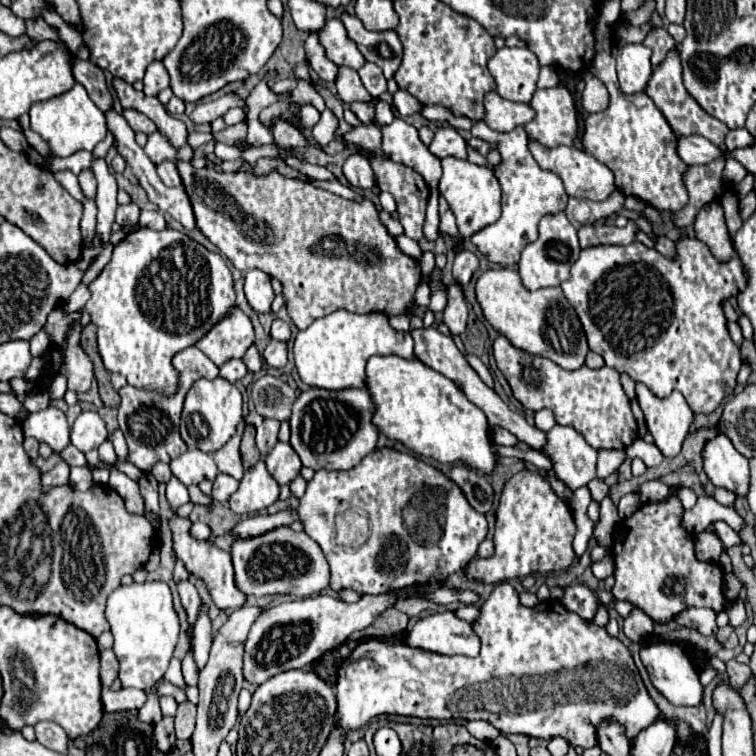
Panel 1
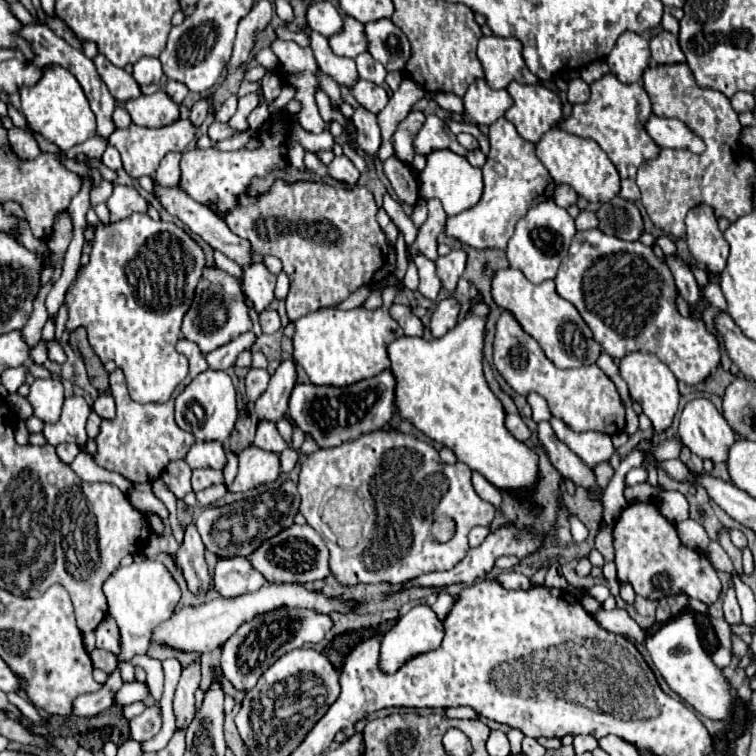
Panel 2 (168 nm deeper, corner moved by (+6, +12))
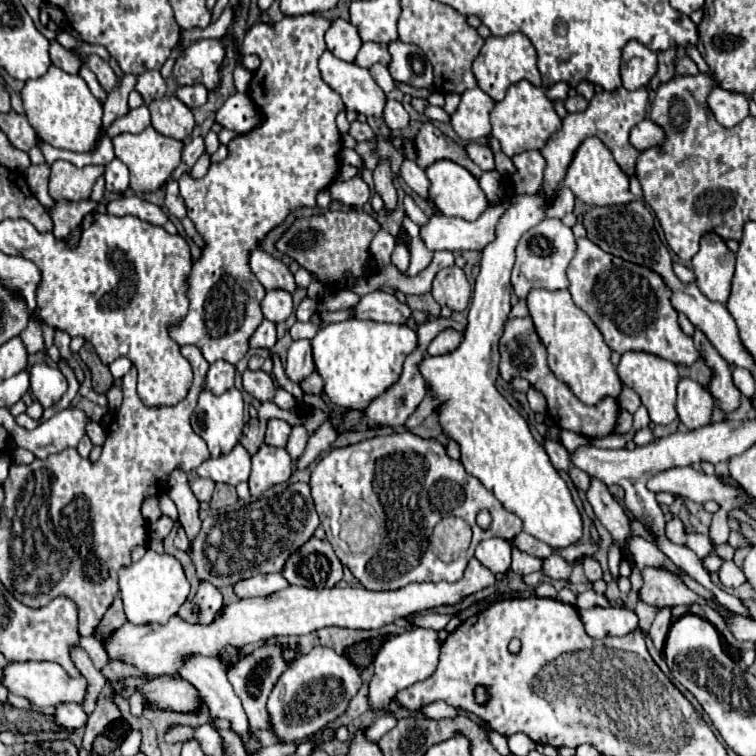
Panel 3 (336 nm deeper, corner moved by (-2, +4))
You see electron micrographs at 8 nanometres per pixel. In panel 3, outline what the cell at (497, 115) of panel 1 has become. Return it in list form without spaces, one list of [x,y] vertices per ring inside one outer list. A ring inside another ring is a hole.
[[[480,88],[466,90],[460,98],[458,110],[450,116],[452,118],[450,126],[466,142],[484,138],[492,132],[490,112],[494,106],[496,106],[496,102]]]

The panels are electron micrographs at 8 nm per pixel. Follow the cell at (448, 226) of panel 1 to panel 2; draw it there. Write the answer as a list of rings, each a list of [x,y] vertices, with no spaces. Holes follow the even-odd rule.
[[[426,200],[428,206],[428,220],[422,224],[416,242],[410,246],[410,254],[412,258],[422,252],[428,260],[436,260],[438,258],[438,234],[444,228],[444,208],[438,200]]]

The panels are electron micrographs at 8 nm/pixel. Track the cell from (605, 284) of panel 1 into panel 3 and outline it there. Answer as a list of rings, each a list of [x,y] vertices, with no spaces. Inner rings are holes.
[[[578,238],[576,256],[568,266],[568,280],[574,304],[592,318],[610,350],[618,354],[648,352],[682,366],[692,366],[700,358],[692,338],[678,326],[678,312],[672,308],[668,284],[650,268],[620,260],[588,238]]]

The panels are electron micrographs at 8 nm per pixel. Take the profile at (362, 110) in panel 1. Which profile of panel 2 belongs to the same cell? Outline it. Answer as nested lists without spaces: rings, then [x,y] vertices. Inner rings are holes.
[[[356,108],[354,116],[352,116],[356,130],[358,130],[358,148],[368,154],[368,156],[378,156],[380,144],[382,144],[382,136],[380,136],[380,126],[376,116],[372,116],[372,112],[368,112],[366,108]]]

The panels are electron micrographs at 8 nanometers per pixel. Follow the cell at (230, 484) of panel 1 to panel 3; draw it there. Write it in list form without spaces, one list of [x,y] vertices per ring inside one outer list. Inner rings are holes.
[[[194,478],[192,482],[190,482],[190,488],[192,488],[192,492],[194,492],[194,496],[198,498],[198,500],[210,500],[212,498],[212,492],[214,492],[214,482],[212,480],[206,480],[206,478]]]

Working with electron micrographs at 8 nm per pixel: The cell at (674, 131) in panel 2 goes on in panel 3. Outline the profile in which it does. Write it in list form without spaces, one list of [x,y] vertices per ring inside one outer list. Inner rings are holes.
[[[646,118],[632,128],[630,140],[632,140],[632,146],[636,146],[638,150],[648,150],[660,144],[660,140],[664,140],[664,128],[660,128],[658,124],[652,124],[652,120]]]

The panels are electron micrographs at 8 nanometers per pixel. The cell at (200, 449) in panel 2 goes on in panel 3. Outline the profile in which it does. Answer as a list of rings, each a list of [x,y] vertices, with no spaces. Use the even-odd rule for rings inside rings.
[[[236,444],[232,452],[220,458],[208,458],[196,468],[196,474],[200,478],[212,478],[214,482],[236,486],[250,476],[250,454],[244,450],[242,444]]]

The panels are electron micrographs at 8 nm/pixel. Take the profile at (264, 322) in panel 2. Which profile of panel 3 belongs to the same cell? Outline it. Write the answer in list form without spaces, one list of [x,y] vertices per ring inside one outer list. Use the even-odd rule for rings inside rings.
[[[264,320],[260,328],[254,332],[254,336],[250,338],[250,346],[270,350],[274,344],[276,344],[276,324],[272,324],[270,320]]]

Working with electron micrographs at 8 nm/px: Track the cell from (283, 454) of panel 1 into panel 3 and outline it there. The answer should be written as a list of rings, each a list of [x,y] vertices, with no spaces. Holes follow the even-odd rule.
[[[268,420],[268,430],[266,430],[266,444],[268,446],[278,446],[286,448],[288,436],[290,436],[290,426],[282,420]]]

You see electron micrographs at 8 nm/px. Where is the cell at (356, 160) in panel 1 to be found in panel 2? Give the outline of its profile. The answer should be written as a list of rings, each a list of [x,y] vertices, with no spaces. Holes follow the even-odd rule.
[[[336,156],[334,162],[328,166],[328,174],[330,174],[334,180],[344,182],[344,184],[350,184],[350,186],[354,186],[354,184],[358,182],[358,178],[360,178],[358,168],[356,168],[356,166],[352,164],[352,160],[346,158],[346,156]]]

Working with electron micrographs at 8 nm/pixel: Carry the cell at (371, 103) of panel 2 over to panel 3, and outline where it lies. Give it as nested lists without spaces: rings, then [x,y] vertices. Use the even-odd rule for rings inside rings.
[[[386,100],[384,106],[384,116],[382,120],[386,122],[386,126],[390,130],[402,130],[408,126],[408,112],[402,108],[402,104],[398,100]]]

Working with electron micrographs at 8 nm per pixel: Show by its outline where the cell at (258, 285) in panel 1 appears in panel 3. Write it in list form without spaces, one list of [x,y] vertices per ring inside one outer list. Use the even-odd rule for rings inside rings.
[[[280,288],[266,292],[266,296],[262,300],[262,314],[266,320],[278,324],[278,322],[286,320],[292,312],[294,312],[294,304],[292,304],[292,296],[288,296],[288,292],[284,292]]]

